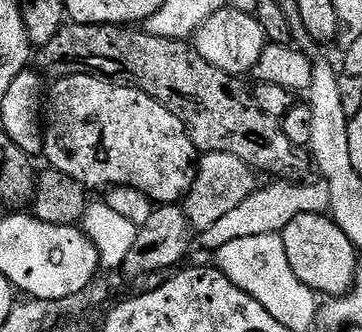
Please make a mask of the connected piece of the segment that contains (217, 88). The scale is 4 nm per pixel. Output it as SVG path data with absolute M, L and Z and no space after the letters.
M69 23L61 27L59 33L36 52L35 65L44 76L51 79L89 75L110 81L113 85L134 87L147 93L147 97L159 101L163 109L175 113L175 117L183 121L183 129L187 129L187 137L191 137L198 152L231 153L253 168L254 172L262 176L273 175L269 177L287 183L303 184L314 174L315 164L309 148L295 145L295 141L283 133L281 121L267 117L267 113L255 105L253 92L248 86L245 88L244 78L223 73L223 69L215 69L211 61L206 61L197 52L192 42L151 37L133 25Z

